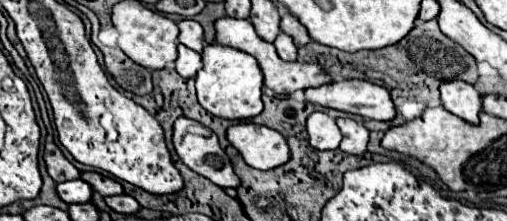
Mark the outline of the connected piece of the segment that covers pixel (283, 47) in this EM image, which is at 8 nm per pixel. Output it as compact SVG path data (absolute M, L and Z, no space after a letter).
M279 33L273 45L277 47L277 55L279 55L283 61L295 61L295 59L297 59L297 47L295 47L295 43L289 39L289 35Z

